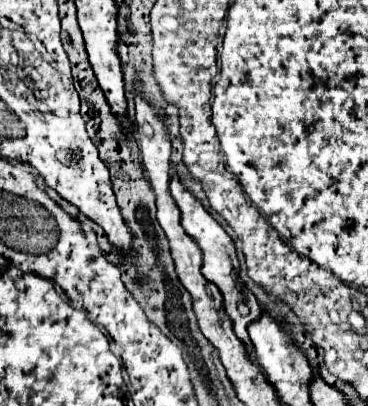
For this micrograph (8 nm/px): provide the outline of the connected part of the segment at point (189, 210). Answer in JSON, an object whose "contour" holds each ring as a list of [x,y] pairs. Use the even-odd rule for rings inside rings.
{"contour":[[[177,174],[171,176],[171,182],[169,182],[169,190],[171,190],[171,196],[175,200],[175,204],[179,206],[181,210],[181,226],[185,228],[185,232],[199,244],[201,252],[203,252],[203,276],[213,282],[221,294],[223,294],[223,304],[225,304],[225,312],[229,314],[229,318],[233,320],[233,328],[235,328],[235,334],[241,342],[245,342],[247,346],[247,352],[251,352],[251,340],[249,340],[249,334],[247,334],[247,324],[253,322],[255,318],[259,318],[261,314],[261,306],[257,302],[257,298],[247,290],[247,286],[241,282],[239,278],[239,260],[237,260],[237,254],[235,254],[235,246],[231,242],[231,238],[227,236],[227,232],[209,216],[209,212],[203,208],[203,204],[183,186],[183,182],[179,180]],[[243,300],[247,306],[249,306],[249,314],[241,314],[239,308],[237,308],[237,302]]]}

